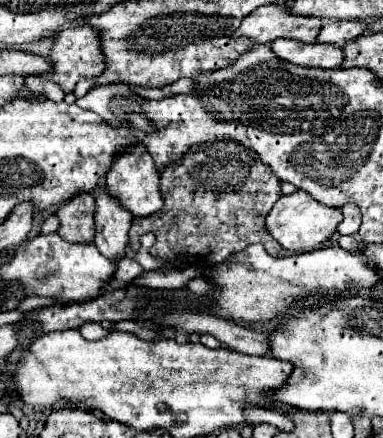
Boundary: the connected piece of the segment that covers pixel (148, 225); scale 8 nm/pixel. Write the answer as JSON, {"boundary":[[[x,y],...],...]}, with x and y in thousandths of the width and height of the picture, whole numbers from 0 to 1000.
{"boundary":[[[577,320],[561,329],[525,329],[520,338],[493,338],[483,356],[473,356],[462,370],[441,374],[441,384],[420,393],[420,438],[431,452],[431,470],[394,493],[347,498],[342,507],[337,548],[347,571],[368,566],[363,548],[373,534],[399,530],[405,557],[389,566],[389,580],[431,598],[457,598],[473,584],[499,584],[525,589],[530,607],[561,607],[593,598],[608,580],[634,575],[650,557],[687,557],[702,584],[734,584],[734,557],[723,557],[692,521],[692,493],[734,447],[734,411],[697,374],[681,374],[681,361],[661,352],[661,342],[640,338],[634,329],[608,320]]]}

